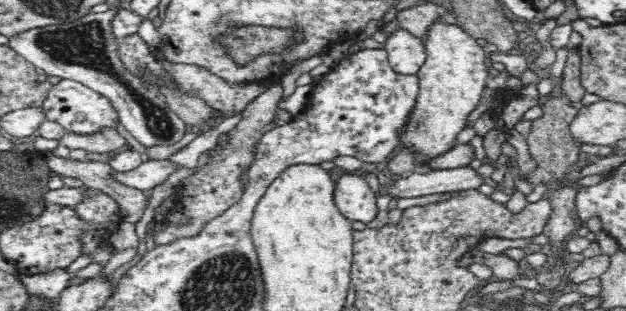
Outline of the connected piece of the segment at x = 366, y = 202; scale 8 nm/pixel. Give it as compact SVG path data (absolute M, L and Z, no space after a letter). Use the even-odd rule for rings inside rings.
M347 174L335 182L334 201L338 211L351 222L372 222L378 214L377 196L364 176Z

